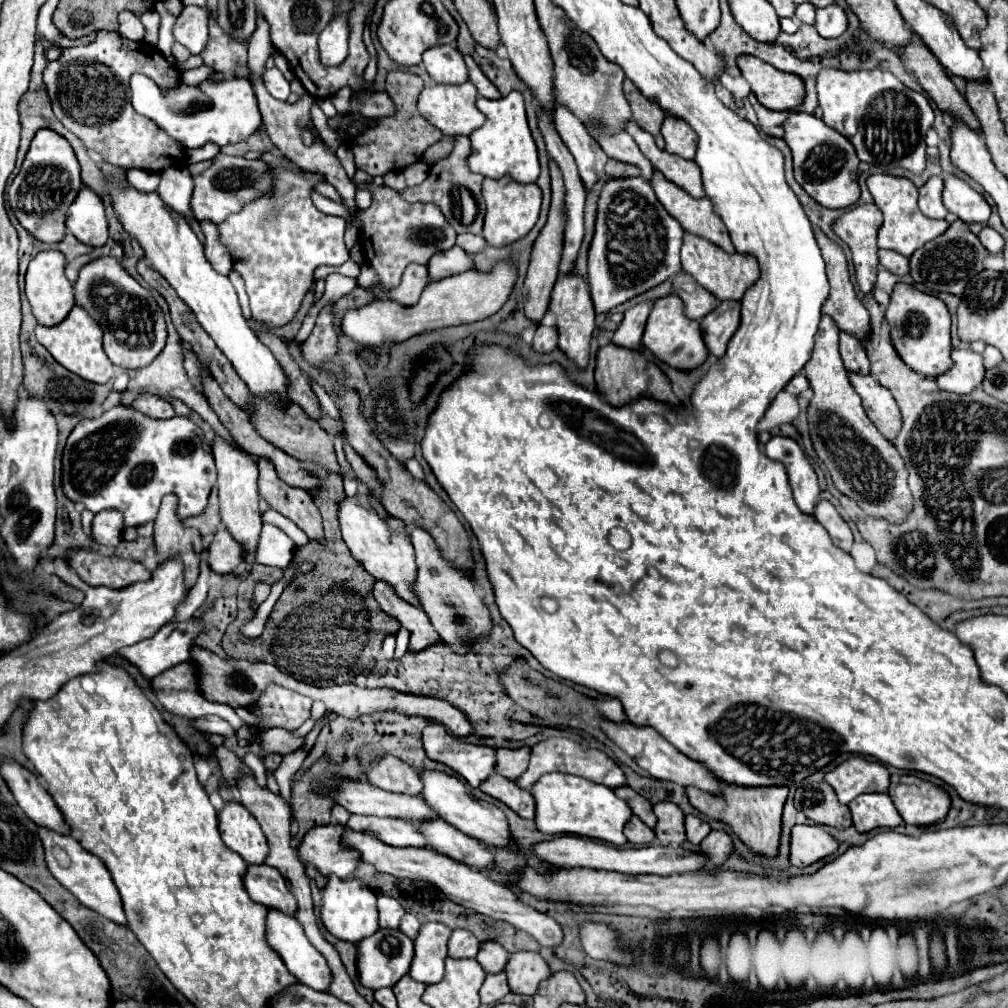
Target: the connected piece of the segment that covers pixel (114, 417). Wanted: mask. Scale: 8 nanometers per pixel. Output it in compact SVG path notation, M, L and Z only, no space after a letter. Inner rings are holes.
M115 406L101 418L81 420L63 450L63 494L71 502L81 502L85 510L97 514L101 510L119 510L125 526L141 526L157 518L161 498L175 494L179 498L179 520L199 516L207 508L207 498L217 482L217 470L211 456L211 448L203 438L201 428L189 420L175 416L171 420L151 420L131 406Z

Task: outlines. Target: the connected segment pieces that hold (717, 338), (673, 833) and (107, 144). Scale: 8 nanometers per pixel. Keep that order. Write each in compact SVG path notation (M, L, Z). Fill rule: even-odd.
M733 300L719 302L719 306L701 320L701 334L709 352L721 358L727 350L729 338L735 334L741 322L741 304Z
M657 802L653 806L653 812L657 816L657 826L653 828L657 842L661 846L681 846L685 842L685 814L681 808L673 802Z
M101 30L87 46L63 48L61 56L47 64L43 82L51 96L57 120L73 132L87 150L101 154L105 162L117 164L125 170L141 168L161 172L169 166L181 168L185 162L183 148L157 128L155 122L137 114L133 106L127 104L129 78L133 72L149 76L159 88L173 88L181 76L155 46L127 40L119 36L119 32Z

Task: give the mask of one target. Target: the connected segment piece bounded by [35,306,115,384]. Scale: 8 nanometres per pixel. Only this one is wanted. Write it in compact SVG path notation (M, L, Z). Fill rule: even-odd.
M75 306L69 316L63 320L63 324L57 324L55 328L45 328L45 326L37 326L35 328L35 336L39 340L41 346L45 346L49 350L49 354L69 372L81 376L87 382L95 382L95 384L105 384L115 376L115 366L111 364L111 360L107 358L107 354L103 352L101 346L101 328L99 324L95 324L95 320L91 320L91 316Z

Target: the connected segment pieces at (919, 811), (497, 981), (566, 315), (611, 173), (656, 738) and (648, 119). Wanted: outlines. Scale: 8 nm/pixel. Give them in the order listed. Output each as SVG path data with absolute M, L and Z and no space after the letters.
M901 776L897 784L889 786L887 794L891 796L903 822L915 826L943 822L951 806L945 790L917 776Z
M505 972L501 974L489 974L481 986L481 1002L483 1004L495 1004L499 1002L505 994L509 994L509 984Z
M565 274L559 276L553 294L551 294L551 304L549 310L555 314L555 328L559 334L559 350L575 362L577 368L585 370L589 364L589 342L595 330L595 312L591 304L591 296L587 290L587 282L579 274Z
M609 160L607 166L605 166L605 176L607 176L607 178L639 176L639 168L633 168L633 166L627 166L627 164L621 164L621 162L615 162L615 160Z
M603 720L601 728L607 732L607 736L619 748L623 748L653 778L657 778L657 780L669 780L669 782L675 782L679 786L695 786L695 788L699 788L699 790L703 790L707 794L721 794L721 786L719 786L717 778L713 778L711 772L703 764L699 764L699 762L687 758L685 754L681 754L673 744L669 744L653 728L637 728L631 722L627 722L627 724L615 724L615 722L609 722L609 720Z
M625 80L623 84L623 92L625 98L631 106L633 112L633 120L637 122L637 126L645 132L649 132L655 138L655 144L663 150L665 142L661 136L661 124L663 124L663 112L659 110L659 106L655 106L655 102L647 100L641 96L641 92L637 92L637 88L631 84L631 80Z

